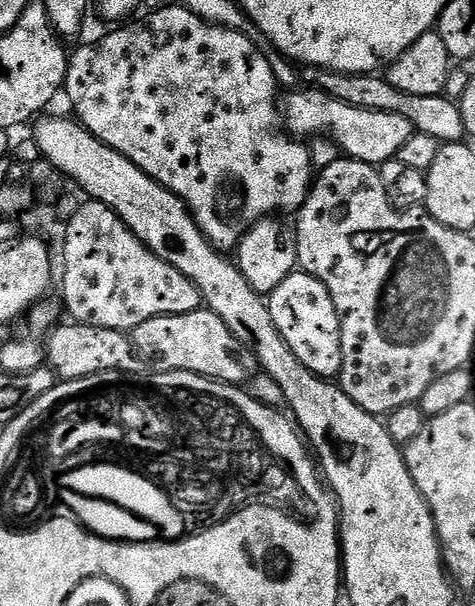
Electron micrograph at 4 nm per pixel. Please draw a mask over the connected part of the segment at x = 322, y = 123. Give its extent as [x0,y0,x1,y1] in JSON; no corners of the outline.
[282,90,414,166]

